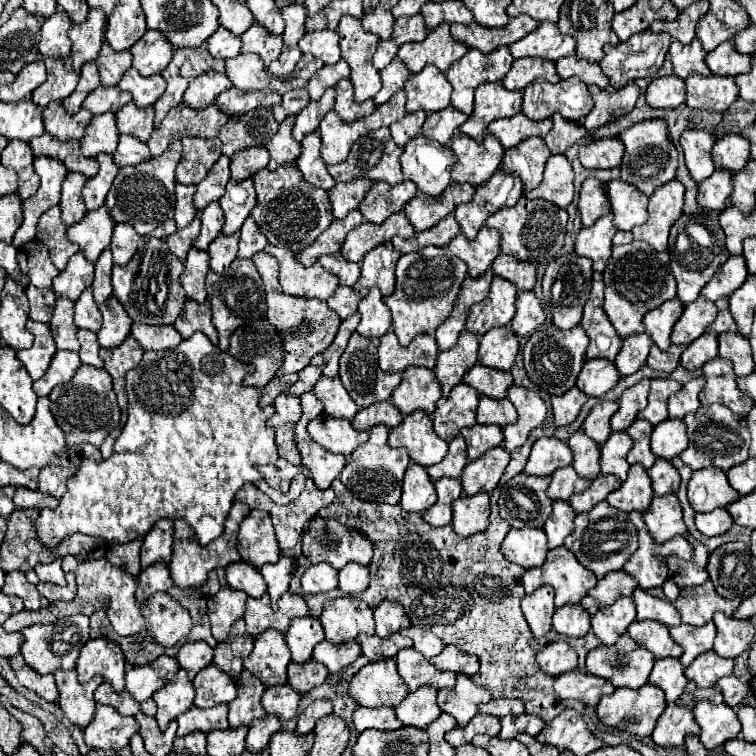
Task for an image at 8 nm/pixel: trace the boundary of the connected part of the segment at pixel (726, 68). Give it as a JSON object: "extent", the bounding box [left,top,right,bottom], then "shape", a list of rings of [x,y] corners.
{"extent":[705,41,751,77],"shape":[[[727,41],[727,43],[721,43],[715,51],[707,53],[705,63],[715,75],[735,77],[739,73],[745,73],[751,67],[751,55],[737,53],[733,41]]]}

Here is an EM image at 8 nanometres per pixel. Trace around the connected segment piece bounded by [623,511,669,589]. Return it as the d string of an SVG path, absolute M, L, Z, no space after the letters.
M631 511L629 517L639 531L639 549L625 563L623 571L633 575L639 581L641 589L661 587L667 581L669 573L667 573L667 565L659 557L667 557L669 553L661 551L659 543L653 543L655 539L649 535L641 511Z

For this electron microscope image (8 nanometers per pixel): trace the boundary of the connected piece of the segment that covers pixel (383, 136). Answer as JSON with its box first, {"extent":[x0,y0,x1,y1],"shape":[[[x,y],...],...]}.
{"extent":[327,127,403,185],"shape":[[[381,127],[381,129],[369,131],[367,135],[361,135],[357,143],[351,147],[347,159],[337,165],[329,165],[327,169],[335,181],[351,181],[355,177],[367,177],[371,181],[387,181],[391,185],[397,185],[399,181],[403,181],[399,157],[401,157],[401,147],[397,147],[395,141],[391,139],[389,127]]]}

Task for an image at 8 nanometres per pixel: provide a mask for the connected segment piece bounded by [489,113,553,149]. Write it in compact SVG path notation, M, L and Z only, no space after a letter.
M517 113L517 115L507 117L507 119L491 121L489 123L489 133L493 133L505 149L509 149L509 147L519 145L523 139L527 139L531 135L545 137L551 131L551 127L553 127L551 119L531 121L523 113Z

